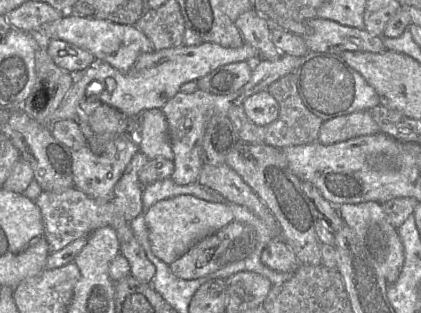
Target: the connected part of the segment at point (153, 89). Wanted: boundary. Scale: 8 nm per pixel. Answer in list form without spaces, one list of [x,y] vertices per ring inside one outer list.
[[[244,42],[237,48],[223,47],[215,43],[200,43],[197,46],[183,46],[160,51],[142,53],[131,69],[122,73],[110,64],[95,62],[78,72],[59,107],[49,116],[47,126],[59,120],[78,120],[78,106],[84,98],[97,98],[128,118],[137,118],[150,109],[161,109],[179,92],[182,84],[197,81],[211,71],[234,62],[254,63],[259,60],[258,51]]]

